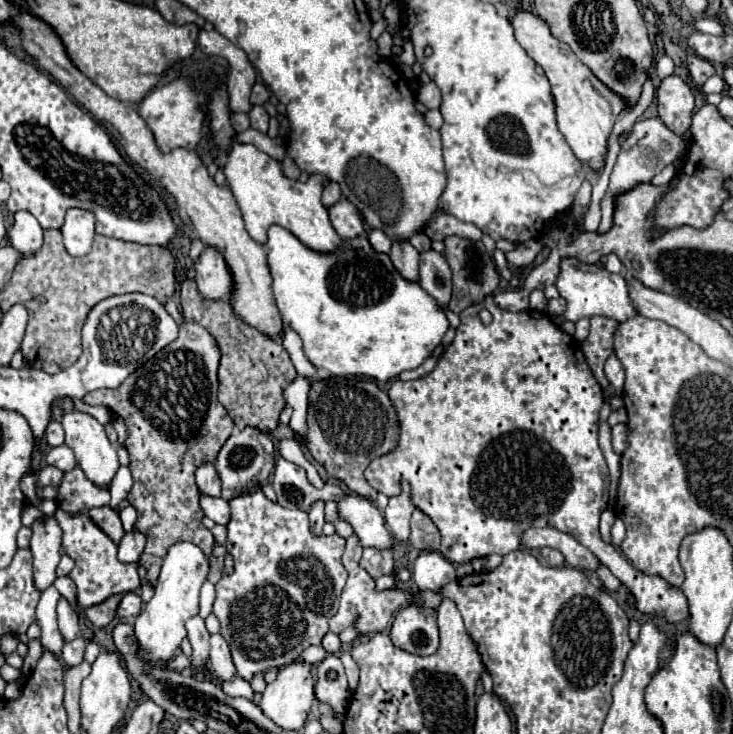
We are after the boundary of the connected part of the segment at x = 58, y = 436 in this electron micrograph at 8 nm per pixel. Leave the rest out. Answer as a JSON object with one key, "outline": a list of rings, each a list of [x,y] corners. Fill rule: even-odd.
{"outline":[[[57,420],[49,422],[49,426],[45,430],[45,440],[47,440],[49,446],[61,446],[63,444],[65,438],[63,438],[63,426],[61,426],[61,422],[57,422]]]}

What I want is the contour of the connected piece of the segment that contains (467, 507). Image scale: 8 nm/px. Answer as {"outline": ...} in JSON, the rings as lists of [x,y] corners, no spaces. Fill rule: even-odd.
{"outline":[[[487,296],[483,302],[473,304],[469,308],[465,308],[461,314],[461,324],[457,328],[455,340],[445,348],[443,356],[439,358],[437,366],[423,378],[417,380],[409,380],[409,382],[401,382],[395,380],[389,388],[389,398],[391,404],[397,412],[397,420],[399,420],[399,446],[397,450],[393,450],[387,456],[375,458],[369,468],[365,470],[365,478],[367,482],[377,490],[383,492],[385,496],[397,496],[401,492],[401,482],[409,482],[411,484],[411,500],[415,504],[415,508],[419,508],[423,514],[427,514],[433,524],[439,528],[441,532],[441,548],[439,552],[453,564],[463,564],[463,562],[471,562],[475,558],[485,558],[489,554],[499,554],[505,556],[513,550],[519,550],[521,546],[521,534],[527,528],[543,528],[543,526],[553,526],[561,532],[571,534],[579,544],[583,544],[585,548],[589,548],[599,560],[601,564],[605,564],[635,596],[637,600],[637,610],[641,610],[643,614],[659,614],[669,622],[679,622],[683,618],[689,616],[689,608],[687,608],[687,600],[683,596],[683,592],[679,588],[671,588],[663,578],[659,576],[647,576],[643,572],[637,572],[623,556],[621,552],[611,546],[605,544],[599,536],[599,516],[605,510],[605,482],[608,480],[608,466],[603,452],[597,444],[597,432],[599,432],[599,410],[603,406],[603,390],[597,384],[591,368],[585,362],[585,356],[579,348],[579,342],[569,336],[567,332],[563,332],[557,324],[553,324],[553,320],[545,314],[545,312],[537,312],[537,310],[523,310],[523,312],[509,312],[509,310],[501,310],[495,306],[493,296]],[[487,308],[493,314],[493,322],[489,326],[485,326],[479,320],[479,310]]]}

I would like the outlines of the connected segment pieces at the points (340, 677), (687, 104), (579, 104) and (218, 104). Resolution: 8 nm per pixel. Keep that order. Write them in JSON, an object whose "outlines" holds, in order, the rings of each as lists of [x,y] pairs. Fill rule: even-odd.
{"outlines":[[[[327,654],[327,658],[317,666],[315,696],[333,706],[333,710],[345,714],[349,708],[349,688],[343,664],[337,654]]],[[[675,74],[663,78],[657,90],[657,106],[665,126],[677,136],[683,136],[683,132],[691,126],[693,114],[691,88]]],[[[517,10],[511,24],[515,28],[517,42],[545,70],[545,76],[551,82],[551,92],[557,104],[557,126],[565,136],[569,148],[583,166],[591,168],[593,172],[601,172],[605,168],[607,140],[613,132],[613,124],[621,112],[629,110],[627,100],[609,90],[585,64],[581,64],[573,50],[567,44],[559,42],[549,32],[547,22],[543,22],[539,16],[533,16],[525,10]]],[[[221,84],[221,88],[211,94],[211,104],[207,106],[211,112],[213,136],[215,136],[215,142],[219,144],[217,164],[223,168],[223,172],[227,176],[227,184],[229,184],[231,192],[235,194],[235,200],[239,202],[249,236],[253,240],[257,240],[259,244],[265,244],[269,226],[277,224],[277,226],[283,226],[285,230],[289,230],[293,236],[297,236],[299,242],[303,242],[307,248],[311,248],[315,252],[335,252],[337,248],[341,248],[343,240],[333,230],[327,208],[321,204],[321,192],[323,192],[325,178],[319,174],[313,174],[305,184],[289,180],[283,174],[281,164],[275,162],[271,156],[263,154],[261,150],[257,150],[251,144],[235,142],[233,140],[235,130],[229,120],[231,112],[229,112],[227,104],[229,104],[227,90],[225,90],[225,84]],[[227,146],[231,146],[229,154],[227,154]]]]}

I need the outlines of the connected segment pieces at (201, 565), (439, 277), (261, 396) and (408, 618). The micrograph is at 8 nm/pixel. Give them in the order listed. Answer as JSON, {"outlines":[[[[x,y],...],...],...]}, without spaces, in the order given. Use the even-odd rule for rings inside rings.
{"outlines":[[[[177,542],[169,548],[155,586],[155,594],[133,624],[135,638],[139,644],[139,656],[143,660],[149,660],[153,664],[167,662],[175,656],[181,640],[187,636],[185,622],[199,612],[199,590],[207,580],[207,570],[207,556],[201,552],[199,546],[191,542]]],[[[435,250],[421,252],[421,264],[419,264],[419,286],[435,298],[437,306],[445,310],[451,300],[451,270],[449,264],[441,254]]],[[[185,280],[181,284],[181,314],[185,322],[197,322],[217,340],[221,350],[219,362],[219,402],[225,406],[227,414],[239,430],[253,426],[265,434],[271,434],[279,424],[279,412],[283,402],[279,400],[279,378],[293,376],[293,364],[285,348],[263,336],[257,328],[241,322],[227,300],[205,300],[195,280]]],[[[427,606],[401,608],[391,626],[391,642],[411,654],[433,654],[439,646],[437,612]]]]}

